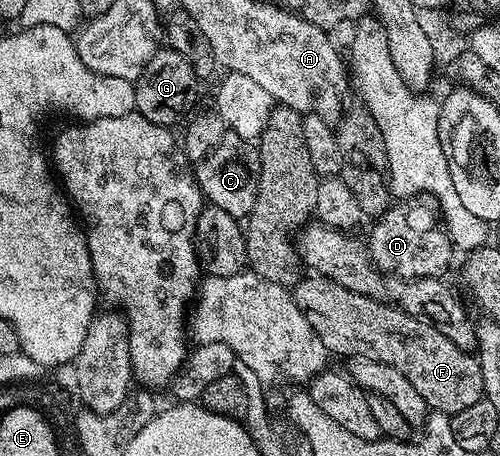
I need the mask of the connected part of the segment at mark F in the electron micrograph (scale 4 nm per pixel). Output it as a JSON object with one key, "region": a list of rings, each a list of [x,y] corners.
{"region":[[[307,275],[293,286],[293,296],[297,307],[301,307],[301,315],[309,319],[309,327],[317,331],[317,339],[325,343],[328,354],[335,353],[342,359],[352,357],[364,357],[365,359],[377,359],[381,363],[389,363],[389,367],[397,367],[413,388],[425,399],[428,410],[436,413],[453,414],[457,411],[465,411],[465,407],[484,400],[483,380],[481,379],[481,367],[479,358],[474,352],[457,347],[437,327],[409,315],[392,305],[377,303],[377,299],[369,299],[365,295],[357,295],[357,291],[349,291],[349,287],[341,287],[341,283],[333,283],[328,277]]]}

